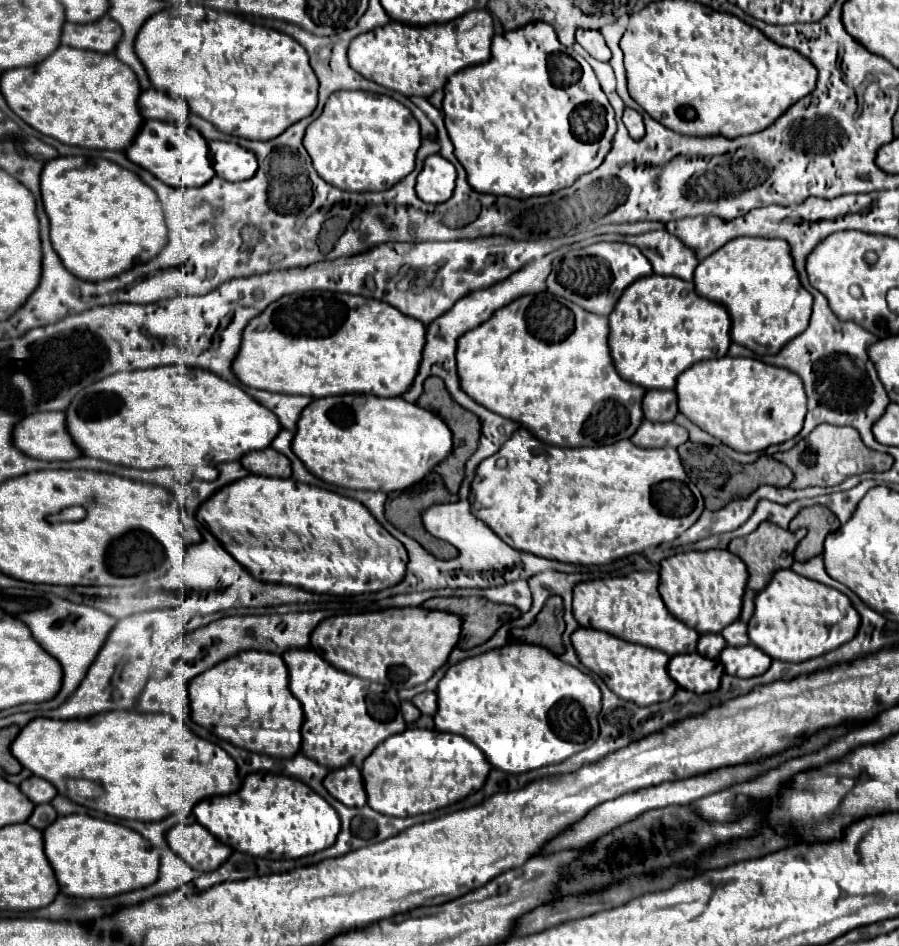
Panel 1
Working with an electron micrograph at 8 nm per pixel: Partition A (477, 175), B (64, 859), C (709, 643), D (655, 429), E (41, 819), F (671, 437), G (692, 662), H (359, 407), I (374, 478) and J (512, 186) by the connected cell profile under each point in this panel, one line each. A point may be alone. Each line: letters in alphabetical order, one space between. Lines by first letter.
A J
B
C
D F
E
G
H I

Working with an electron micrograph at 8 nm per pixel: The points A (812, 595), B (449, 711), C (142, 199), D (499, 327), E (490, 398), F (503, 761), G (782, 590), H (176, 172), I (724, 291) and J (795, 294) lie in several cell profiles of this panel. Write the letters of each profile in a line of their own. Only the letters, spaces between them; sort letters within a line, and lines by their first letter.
A G
B F
C
D E
H
I J

